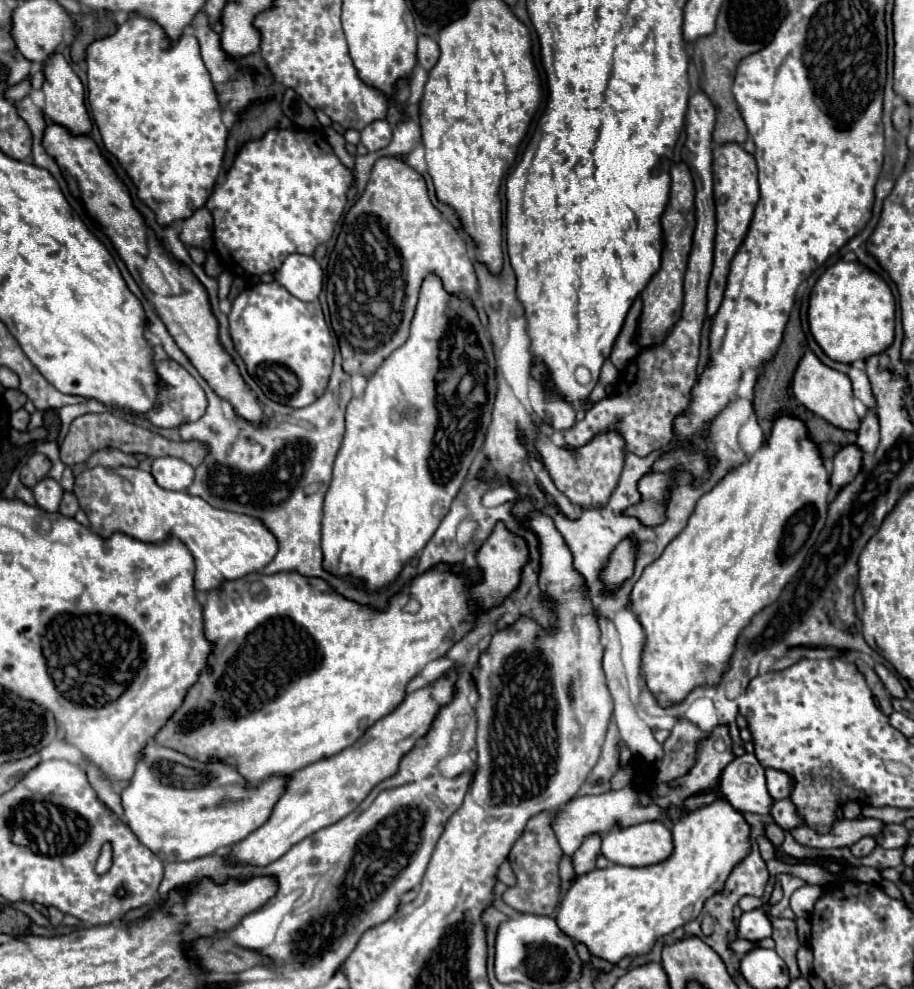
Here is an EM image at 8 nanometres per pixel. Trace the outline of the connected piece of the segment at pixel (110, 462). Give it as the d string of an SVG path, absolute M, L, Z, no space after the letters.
M108 448L108 450L98 450L88 458L88 466L104 466L104 468L118 468L118 466L138 466L138 460L130 454L124 454L120 450Z

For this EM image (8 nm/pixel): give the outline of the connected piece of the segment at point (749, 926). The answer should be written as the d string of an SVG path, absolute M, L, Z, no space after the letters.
M762 908L744 912L740 916L740 922L736 924L736 938L760 942L768 936L772 936L772 924L770 924L770 920Z

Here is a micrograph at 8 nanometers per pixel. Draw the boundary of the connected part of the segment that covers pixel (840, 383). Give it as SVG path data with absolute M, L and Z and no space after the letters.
M808 350L796 372L794 372L794 380L792 380L792 390L794 390L794 396L808 408L812 410L814 414L826 418L830 424L842 428L842 430L852 430L856 432L860 428L860 418L856 416L854 412L854 394L852 394L852 386L850 386L850 378L842 372L836 372L828 366L824 366L812 350Z

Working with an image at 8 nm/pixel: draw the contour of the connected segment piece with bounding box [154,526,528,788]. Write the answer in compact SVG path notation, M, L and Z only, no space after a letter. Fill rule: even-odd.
M496 526L496 530L490 534L490 538L484 542L484 546L478 550L476 562L482 568L482 584L468 586L466 578L448 578L448 574L444 574L444 570L428 570L428 574L414 578L400 594L396 594L390 600L390 608L386 612L374 612L366 606L354 604L354 602L346 600L344 596L336 594L324 580L304 578L296 572L280 572L280 574L272 574L272 576L264 576L264 574L254 572L254 574L248 574L236 582L224 582L224 586L220 590L208 592L206 606L204 606L204 636L214 646L214 650L208 656L208 666L202 670L198 682L188 688L182 706L158 730L158 734L154 736L154 742L160 746L166 746L166 748L172 748L176 752L182 752L182 754L186 754L198 762L220 760L220 762L232 766L248 782L250 788L260 786L266 778L290 776L292 772L296 772L296 770L300 770L312 762L318 762L318 760L330 758L332 754L338 754L340 750L344 750L344 746L352 746L352 742L356 742L356 738L360 738L360 734L364 734L364 730L368 730L368 726L372 726L372 722L376 722L376 718L384 718L384 714L388 714L388 710L394 710L400 704L400 698L406 696L404 694L406 684L428 662L442 658L448 652L448 646L452 646L452 642L456 642L456 638L460 638L460 634L464 634L464 630L474 628L474 616L470 614L470 608L466 604L468 598L476 598L484 608L492 608L492 606L500 604L502 598L506 598L514 588L518 588L520 570L528 562L528 548L526 548L526 542L522 538L508 534L508 530L504 530L504 526ZM408 600L416 600L420 604L420 610L418 612L406 612L404 606Z

